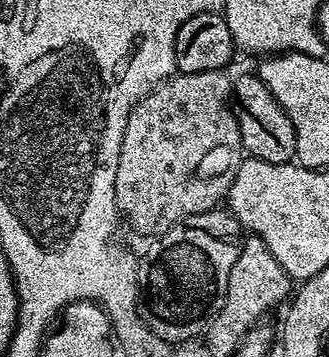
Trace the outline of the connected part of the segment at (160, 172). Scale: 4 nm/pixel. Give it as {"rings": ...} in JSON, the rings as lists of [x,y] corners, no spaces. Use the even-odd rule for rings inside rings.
{"rings":[[[212,70],[211,72],[195,72],[194,74],[174,73],[165,79],[160,86],[153,87],[144,98],[137,101],[137,107],[129,113],[127,128],[123,132],[123,148],[119,152],[119,172],[115,174],[115,196],[117,197],[117,209],[141,234],[153,234],[160,236],[165,234],[174,226],[176,222],[182,222],[193,214],[202,214],[208,210],[214,209],[217,202],[226,197],[239,172],[243,161],[243,147],[241,145],[241,133],[237,123],[237,115],[234,107],[231,105],[233,97],[234,79],[228,78],[225,70]]]}

